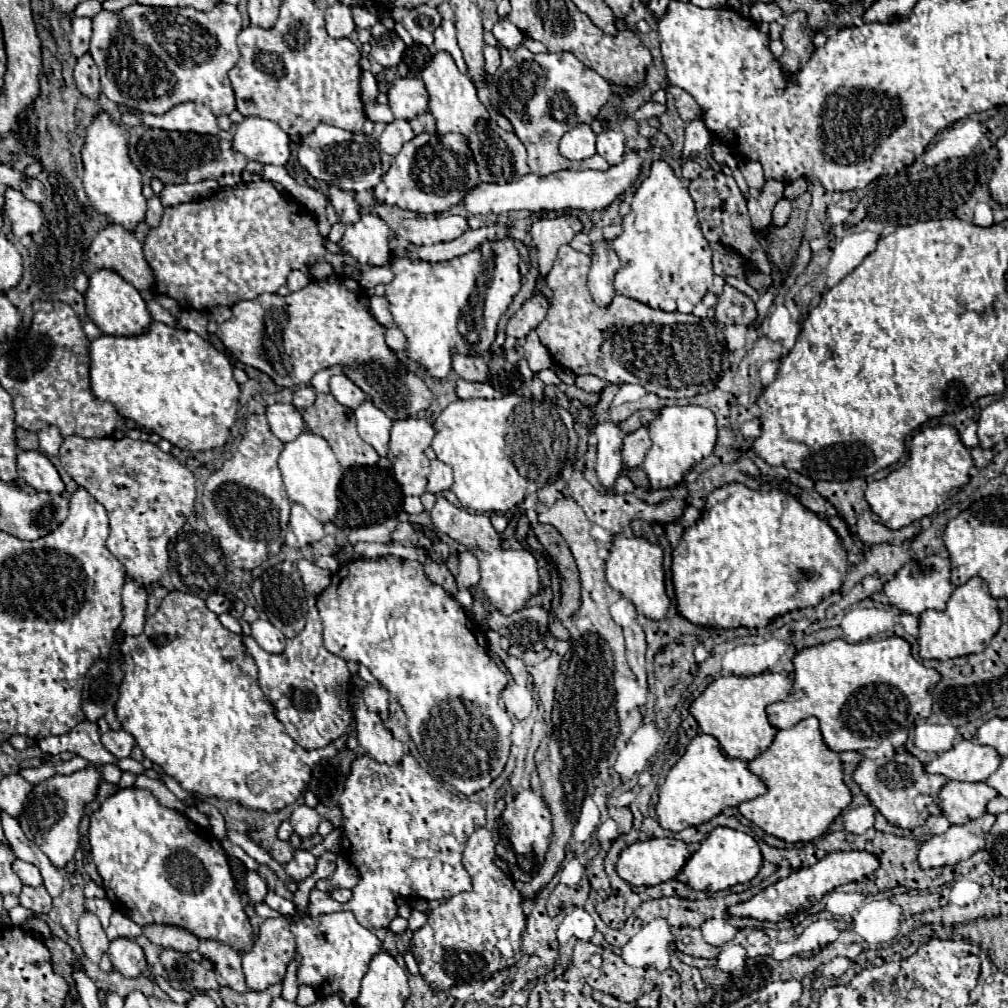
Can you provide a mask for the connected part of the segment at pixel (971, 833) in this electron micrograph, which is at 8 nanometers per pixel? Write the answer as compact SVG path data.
M981 815L967 825L953 825L945 833L933 835L919 847L919 867L943 867L969 859L975 851L983 849L985 835L995 823L995 815Z

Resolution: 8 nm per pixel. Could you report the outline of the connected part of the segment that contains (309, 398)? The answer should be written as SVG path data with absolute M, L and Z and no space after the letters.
M307 385L299 387L299 389L295 391L295 395L293 395L293 405L295 405L297 409L305 409L305 407L309 407L311 403L315 403L315 391L313 391L311 387L307 387Z

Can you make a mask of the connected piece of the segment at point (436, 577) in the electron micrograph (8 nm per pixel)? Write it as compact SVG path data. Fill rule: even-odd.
M423 559L421 563L423 563L423 571L425 571L425 575L427 575L429 581L443 585L445 591L451 593L451 595L457 593L455 579L453 579L453 575L449 573L449 569L447 569L443 563L435 563L435 561L431 561L431 559Z

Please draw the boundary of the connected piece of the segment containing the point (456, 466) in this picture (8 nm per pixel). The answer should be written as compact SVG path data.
M505 395L501 399L457 399L435 421L435 437L431 449L437 459L453 469L453 487L461 505L475 511L509 511L529 493L543 489L559 477L559 459L551 449L551 403L533 401L529 395Z

